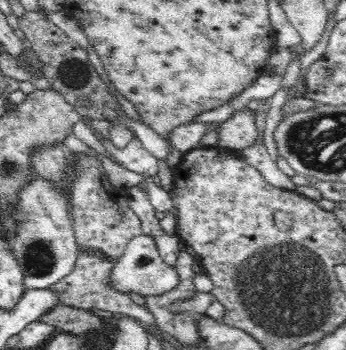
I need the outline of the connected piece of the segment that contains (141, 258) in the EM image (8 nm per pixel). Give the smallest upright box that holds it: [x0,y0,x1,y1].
[111,235,181,296]

